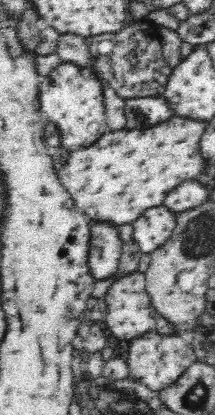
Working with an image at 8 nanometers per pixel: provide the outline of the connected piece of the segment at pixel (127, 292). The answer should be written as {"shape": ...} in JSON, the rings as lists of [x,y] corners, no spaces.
{"shape":[[[135,271],[121,274],[119,278],[115,278],[109,285],[103,302],[106,305],[107,314],[101,324],[112,342],[117,345],[121,346],[149,330],[155,330],[160,316],[156,314],[152,305],[151,298],[146,289],[146,278],[143,273]]]}

